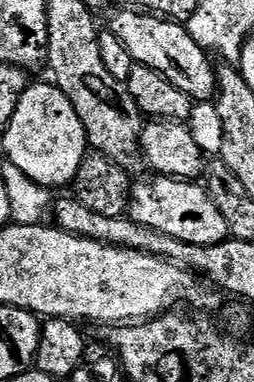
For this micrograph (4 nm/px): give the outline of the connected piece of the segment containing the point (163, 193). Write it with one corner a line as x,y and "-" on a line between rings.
159,176
152,184
136,183
130,191
129,216
141,226
197,246
213,246
229,236
225,217
213,206
213,198
209,198
206,187
190,180

